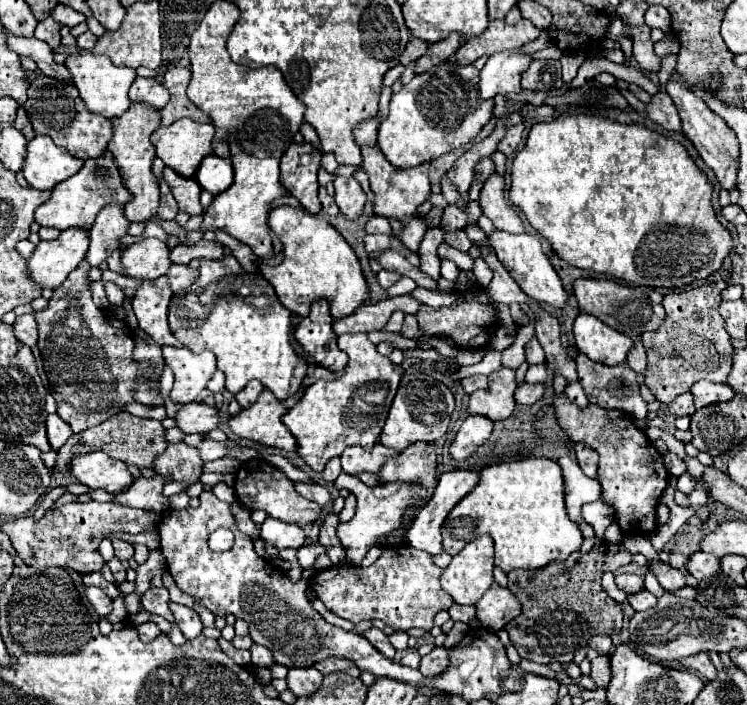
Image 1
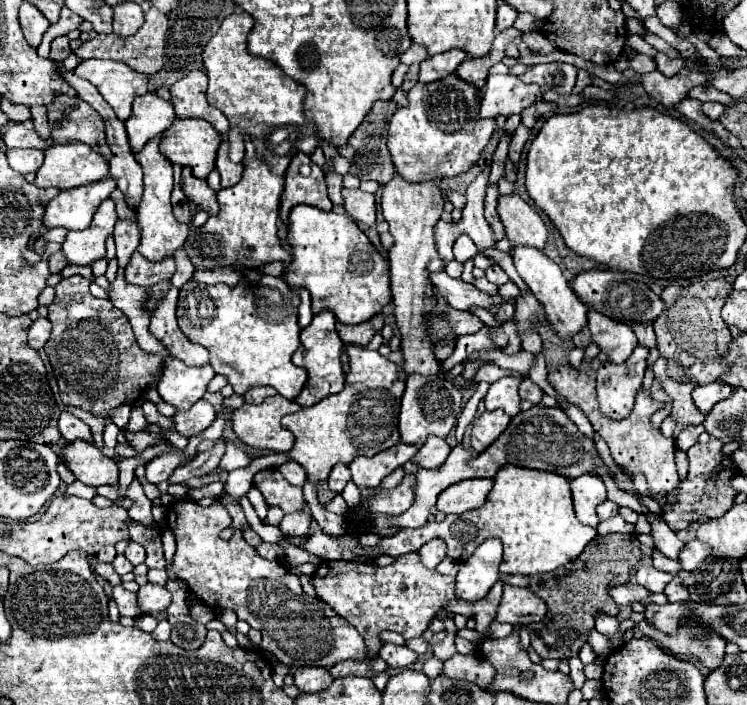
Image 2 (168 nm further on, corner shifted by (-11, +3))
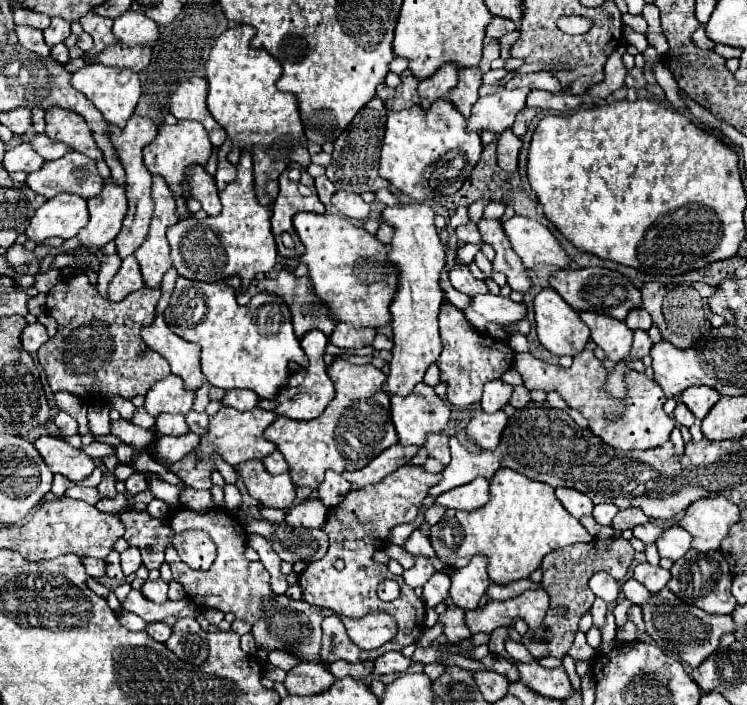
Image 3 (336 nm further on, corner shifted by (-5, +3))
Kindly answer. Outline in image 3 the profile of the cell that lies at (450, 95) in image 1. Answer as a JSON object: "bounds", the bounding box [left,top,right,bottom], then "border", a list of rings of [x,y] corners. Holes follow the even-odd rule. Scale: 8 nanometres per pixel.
{"bounds":[378,100,480,202],"border":[[[438,100],[428,110],[422,106],[412,106],[400,112],[388,112],[378,174],[412,200],[426,202],[442,194],[458,192],[480,160],[480,154],[480,132],[468,132],[466,118],[454,110],[454,104],[448,100]]]}

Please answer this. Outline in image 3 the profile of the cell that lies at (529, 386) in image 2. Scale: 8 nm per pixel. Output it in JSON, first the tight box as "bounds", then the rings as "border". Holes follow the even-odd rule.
{"bounds":[510,384,530,408],"border":[[[524,384],[514,386],[514,394],[512,394],[512,398],[510,398],[510,404],[512,404],[514,408],[524,408],[528,402],[530,402],[530,390],[528,390]]]}

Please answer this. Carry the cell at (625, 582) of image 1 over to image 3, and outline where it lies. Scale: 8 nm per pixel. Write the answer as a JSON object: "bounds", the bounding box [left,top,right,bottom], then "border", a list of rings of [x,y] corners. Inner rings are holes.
{"bounds":[634,562,670,592],"border":[[[644,562],[634,568],[634,578],[640,584],[644,584],[650,592],[658,592],[670,580],[670,570],[664,570],[662,566],[652,566],[652,564]]]}

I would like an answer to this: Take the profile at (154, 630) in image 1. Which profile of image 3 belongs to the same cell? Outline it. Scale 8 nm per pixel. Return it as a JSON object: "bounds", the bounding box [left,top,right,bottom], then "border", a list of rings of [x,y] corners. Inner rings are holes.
{"bounds":[146,622,172,642],"border":[[[152,622],[152,624],[148,624],[146,632],[158,642],[166,642],[170,638],[170,634],[172,634],[172,630],[170,630],[170,626],[166,622]]]}

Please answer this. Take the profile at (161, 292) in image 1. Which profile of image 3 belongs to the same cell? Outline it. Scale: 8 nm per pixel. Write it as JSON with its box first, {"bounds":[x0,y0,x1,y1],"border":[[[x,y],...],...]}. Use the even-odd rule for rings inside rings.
{"bounds":[140,314,204,390],"border":[[[158,314],[150,326],[142,326],[140,336],[150,350],[162,354],[170,362],[172,372],[184,380],[186,388],[198,390],[202,386],[204,376],[200,370],[200,346],[176,336],[168,328],[164,314]]]}

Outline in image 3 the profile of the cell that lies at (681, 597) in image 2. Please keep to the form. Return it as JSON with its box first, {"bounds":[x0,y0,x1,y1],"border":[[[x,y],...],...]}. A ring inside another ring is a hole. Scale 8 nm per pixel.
{"bounds":[622,578,652,604],"border":[[[628,578],[628,580],[624,582],[622,592],[624,592],[624,596],[626,596],[632,604],[646,604],[646,602],[650,602],[650,598],[652,598],[652,594],[650,594],[642,584],[638,584],[634,578]]]}

